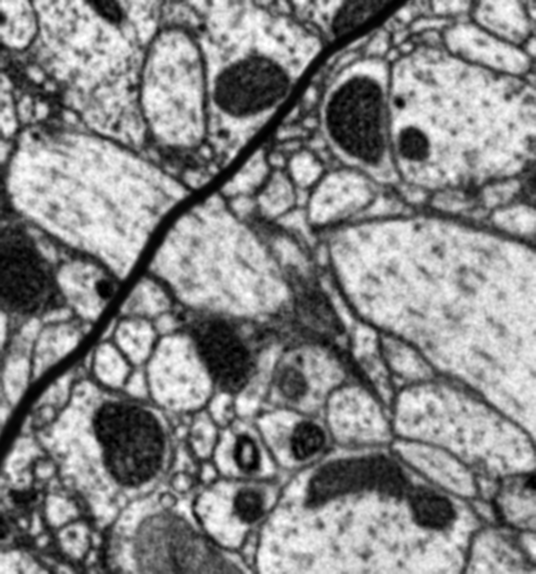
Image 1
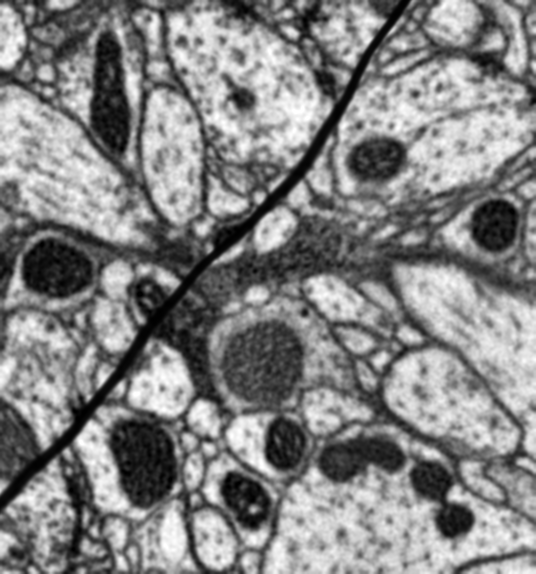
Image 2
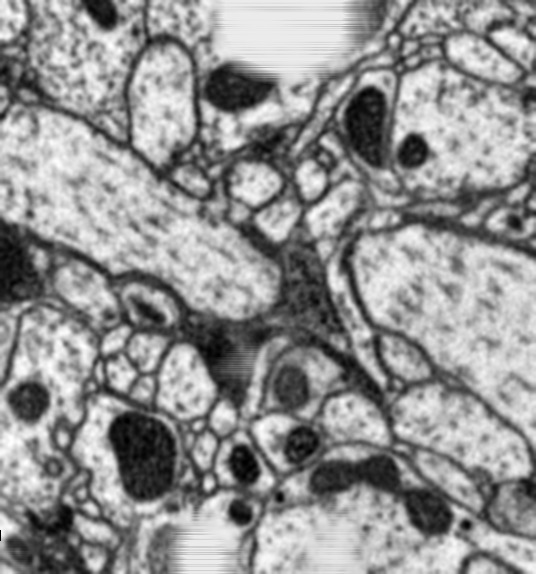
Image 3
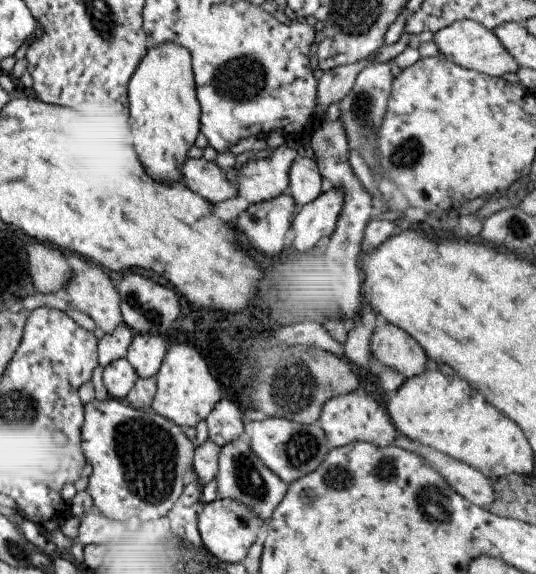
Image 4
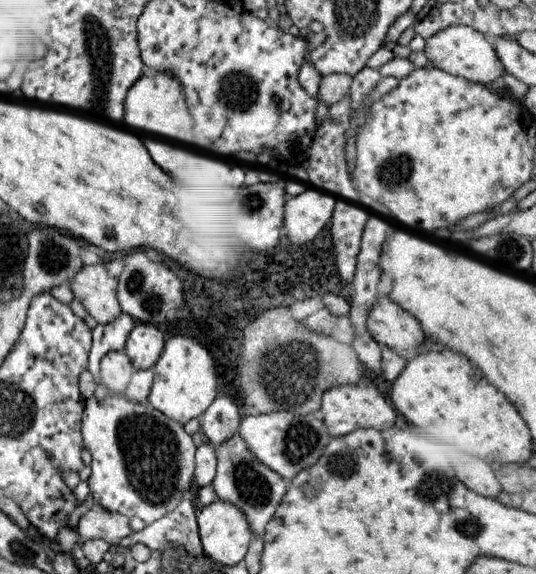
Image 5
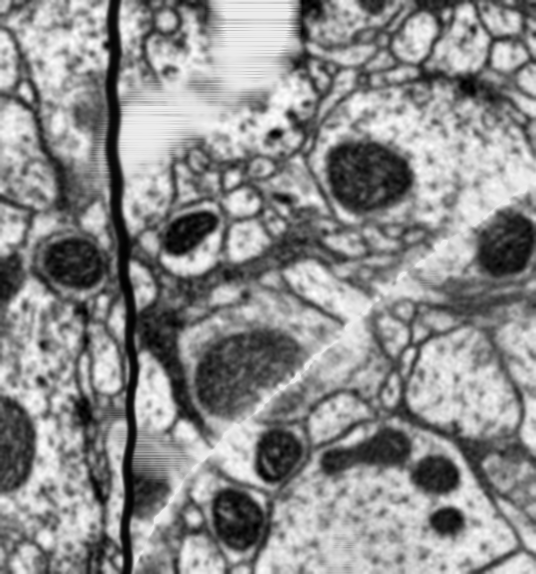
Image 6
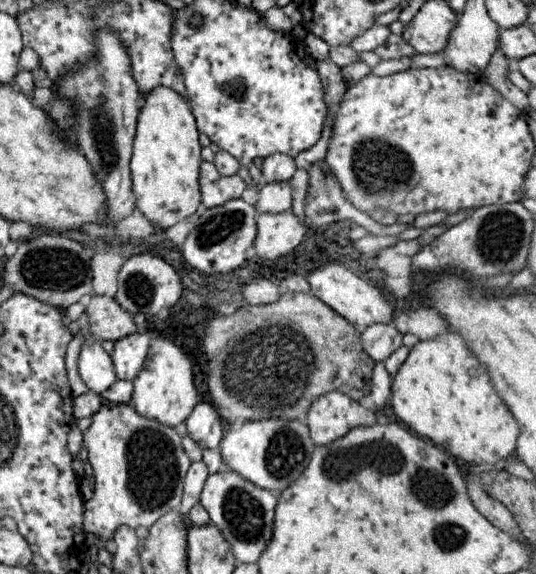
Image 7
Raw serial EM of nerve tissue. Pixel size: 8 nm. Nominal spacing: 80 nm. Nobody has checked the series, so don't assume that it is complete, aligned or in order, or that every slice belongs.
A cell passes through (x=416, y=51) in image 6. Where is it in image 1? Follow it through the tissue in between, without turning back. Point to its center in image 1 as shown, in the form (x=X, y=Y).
(x=477, y=46)

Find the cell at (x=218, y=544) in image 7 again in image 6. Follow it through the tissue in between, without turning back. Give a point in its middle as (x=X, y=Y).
(x=199, y=568)

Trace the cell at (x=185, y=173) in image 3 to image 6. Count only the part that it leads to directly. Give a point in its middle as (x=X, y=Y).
(x=191, y=187)

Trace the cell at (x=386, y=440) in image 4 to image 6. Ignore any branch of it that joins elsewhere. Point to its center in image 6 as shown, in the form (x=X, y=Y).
(x=337, y=415)

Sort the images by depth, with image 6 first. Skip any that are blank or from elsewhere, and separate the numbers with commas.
6, 7, 2, 5, 4, 3, 1

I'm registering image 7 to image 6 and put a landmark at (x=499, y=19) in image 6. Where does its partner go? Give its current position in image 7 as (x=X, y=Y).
(x=507, y=12)

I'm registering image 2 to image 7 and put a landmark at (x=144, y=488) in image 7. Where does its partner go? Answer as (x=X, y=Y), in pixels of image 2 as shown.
(x=138, y=482)

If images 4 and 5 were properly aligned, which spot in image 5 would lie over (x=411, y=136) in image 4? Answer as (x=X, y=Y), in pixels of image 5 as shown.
(x=407, y=150)

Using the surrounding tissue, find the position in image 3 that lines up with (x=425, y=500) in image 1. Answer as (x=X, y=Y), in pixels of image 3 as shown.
(x=422, y=506)

